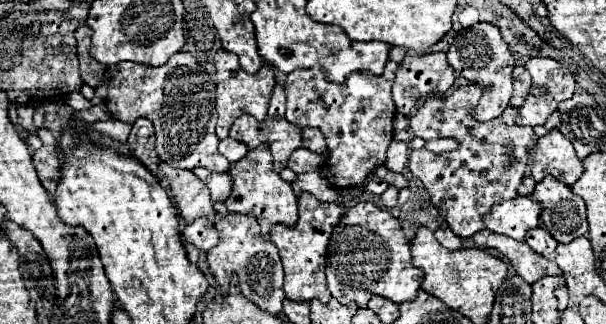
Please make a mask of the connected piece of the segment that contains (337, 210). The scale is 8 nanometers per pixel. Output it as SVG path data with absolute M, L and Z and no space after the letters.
M303 193L299 197L299 221L295 227L275 225L271 229L271 241L279 249L279 257L285 271L285 295L289 301L311 301L319 299L327 303L331 293L325 285L325 251L331 237L331 229L337 227L337 221L343 215L343 207L337 203L321 203L313 195Z

